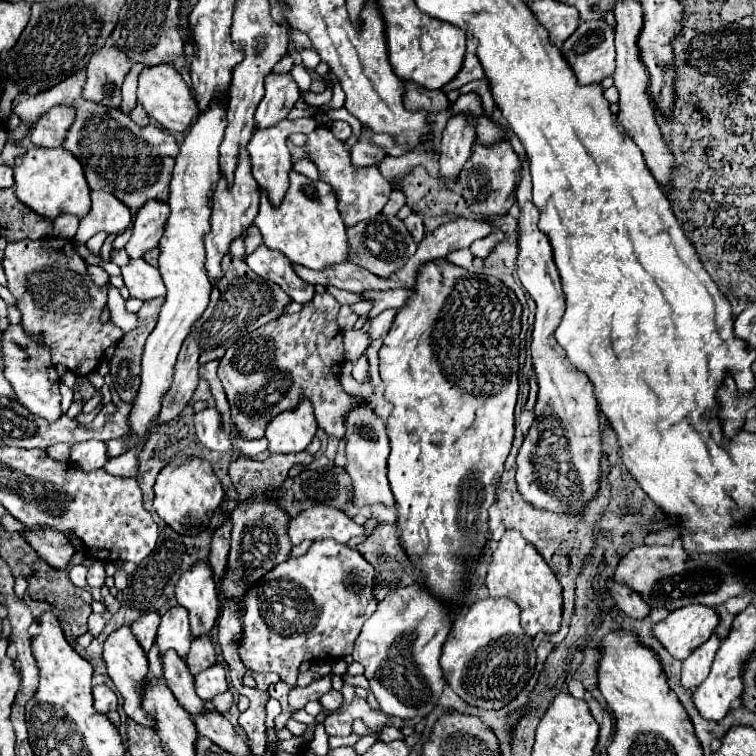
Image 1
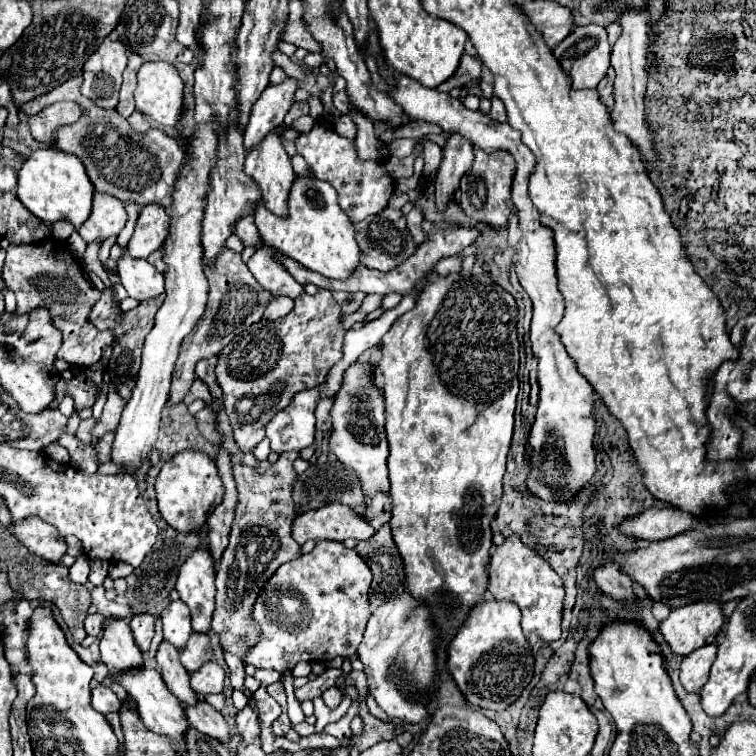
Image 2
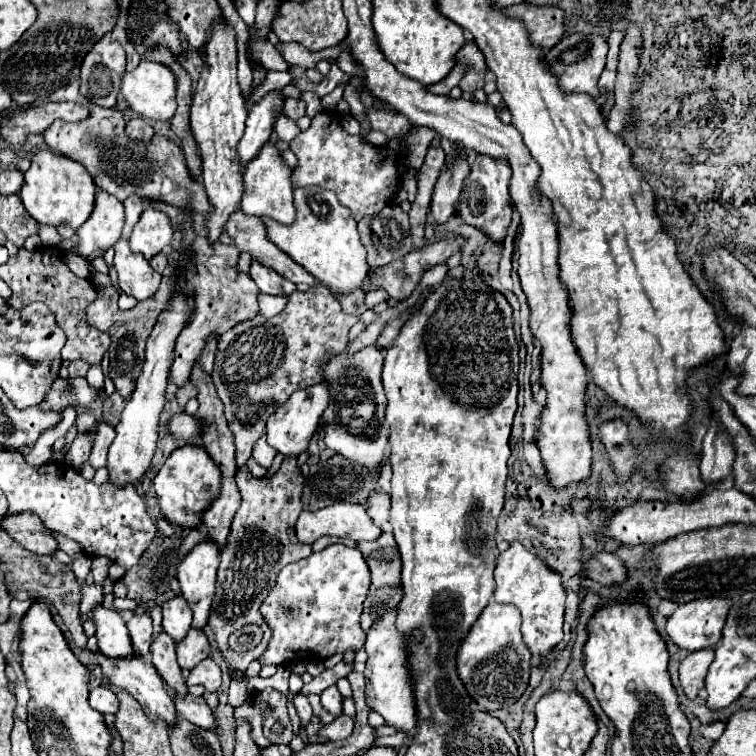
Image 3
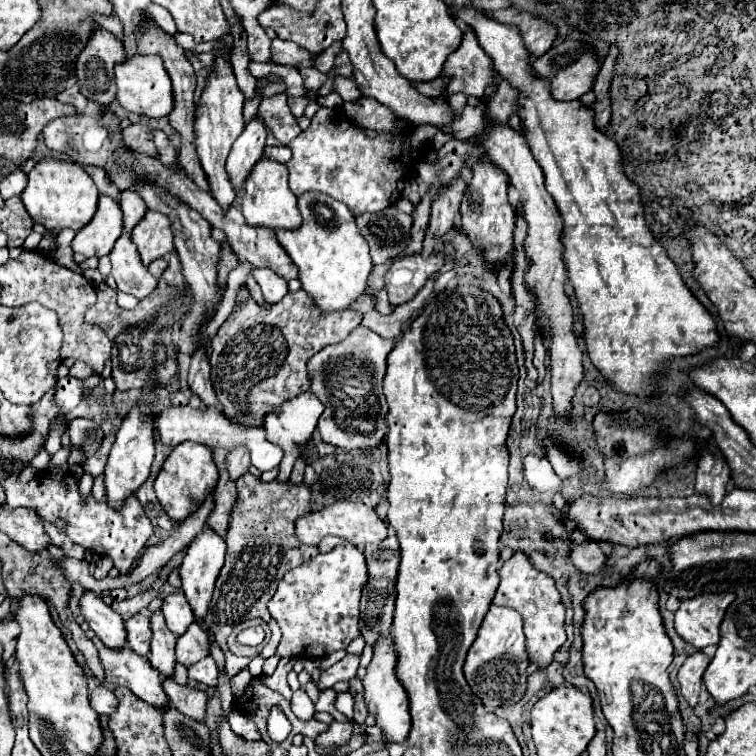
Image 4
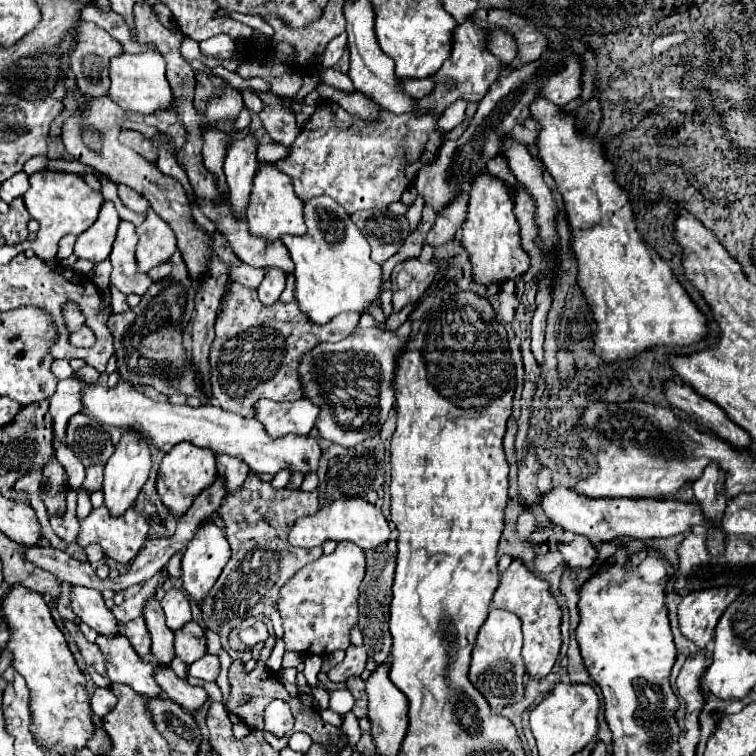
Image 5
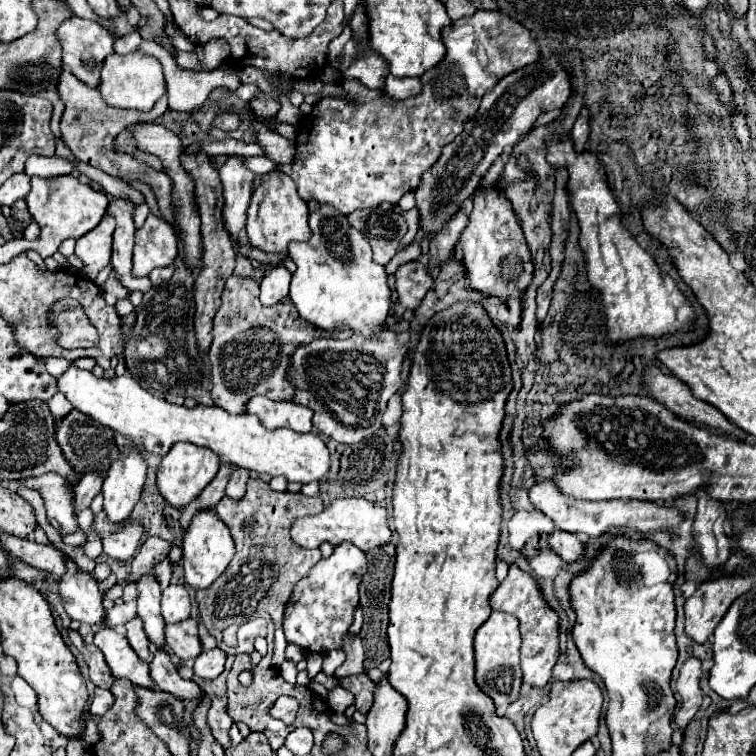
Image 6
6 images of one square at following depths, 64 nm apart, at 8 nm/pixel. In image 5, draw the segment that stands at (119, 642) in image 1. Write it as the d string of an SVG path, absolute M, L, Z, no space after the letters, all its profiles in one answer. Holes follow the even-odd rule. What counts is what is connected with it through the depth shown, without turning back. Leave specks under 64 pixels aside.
M74 586L72 590L72 610L74 614L94 628L102 636L118 636L118 620L112 610L104 606L104 598L98 590L90 590L84 586Z

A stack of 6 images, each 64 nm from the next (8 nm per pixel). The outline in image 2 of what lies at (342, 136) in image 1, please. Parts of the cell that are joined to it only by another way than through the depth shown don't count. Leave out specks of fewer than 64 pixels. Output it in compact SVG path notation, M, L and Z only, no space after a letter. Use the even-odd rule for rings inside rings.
M349 114L342 115L333 122L334 130L349 139L354 140L357 133L357 128Z

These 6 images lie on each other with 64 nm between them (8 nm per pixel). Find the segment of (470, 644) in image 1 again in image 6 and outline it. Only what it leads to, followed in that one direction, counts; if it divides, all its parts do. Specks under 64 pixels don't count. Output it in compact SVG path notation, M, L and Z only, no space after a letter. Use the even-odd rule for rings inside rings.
M492 612L490 618L476 632L476 638L474 638L474 658L476 658L476 666L474 666L476 672L474 674L476 674L478 688L494 700L494 706L498 708L498 712L500 712L500 708L506 708L516 698L520 698L522 670L520 670L520 630L518 630L518 618L514 618L512 614L506 614L506 612Z

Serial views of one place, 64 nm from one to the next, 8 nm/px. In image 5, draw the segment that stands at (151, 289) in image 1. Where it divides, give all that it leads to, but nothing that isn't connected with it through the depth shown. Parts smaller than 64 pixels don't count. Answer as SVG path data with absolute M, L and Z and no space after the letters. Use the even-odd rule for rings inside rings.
M122 220L112 254L110 254L110 262L112 262L110 280L126 296L128 294L144 296L148 292L148 288L152 286L152 280L148 278L148 274L138 272L134 252L136 252L134 224L128 220Z

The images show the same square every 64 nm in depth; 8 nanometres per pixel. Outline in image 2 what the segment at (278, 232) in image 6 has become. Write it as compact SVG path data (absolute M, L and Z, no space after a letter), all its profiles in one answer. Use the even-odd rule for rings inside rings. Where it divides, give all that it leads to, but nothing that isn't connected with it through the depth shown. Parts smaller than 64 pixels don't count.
M302 116L298 120L294 120L290 126L288 124L282 124L280 128L274 128L270 134L266 134L266 138L262 138L262 142L258 142L258 146L252 146L250 152L246 154L246 174L252 176L256 180L256 184L260 186L262 190L262 202L266 204L266 208L278 216L286 216L286 202L288 202L288 192L290 192L290 186L296 178L294 170L292 170L292 164L290 164L290 156L286 154L282 142L280 142L280 136L284 130L288 128L294 128L298 132L310 132L312 126L314 126L314 118L312 116Z

